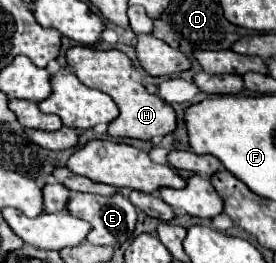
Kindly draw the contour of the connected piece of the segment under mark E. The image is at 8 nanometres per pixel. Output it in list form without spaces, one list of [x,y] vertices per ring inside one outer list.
[[[72,193],[72,203],[68,211],[92,225],[88,243],[92,245],[120,245],[130,239],[136,227],[136,207],[124,195],[92,195],[92,193]]]

